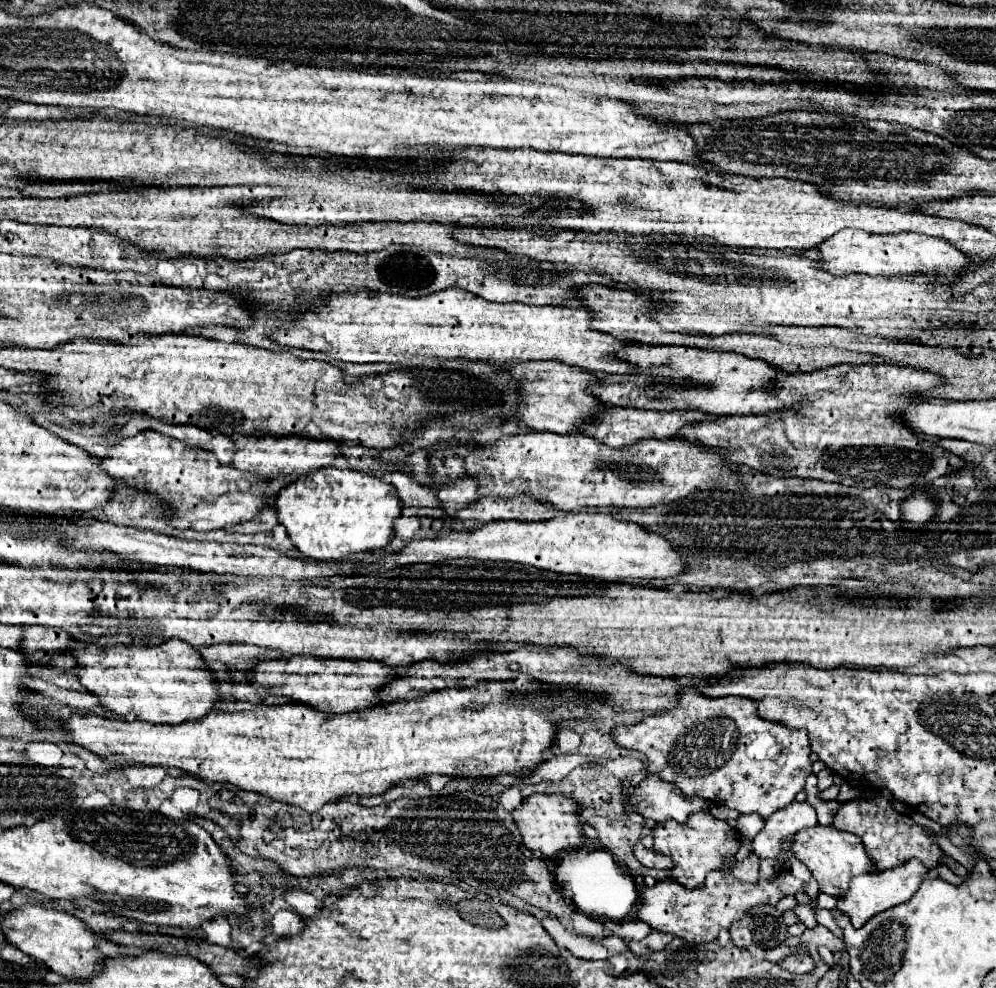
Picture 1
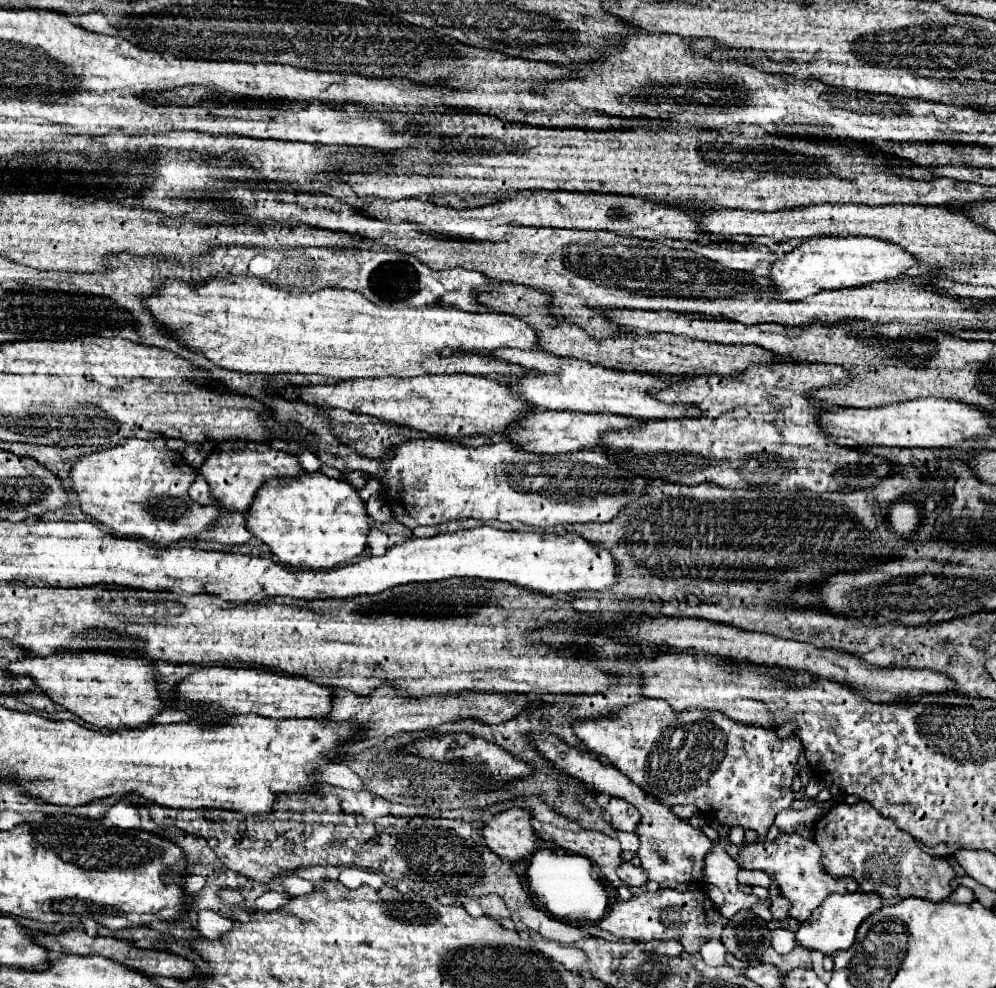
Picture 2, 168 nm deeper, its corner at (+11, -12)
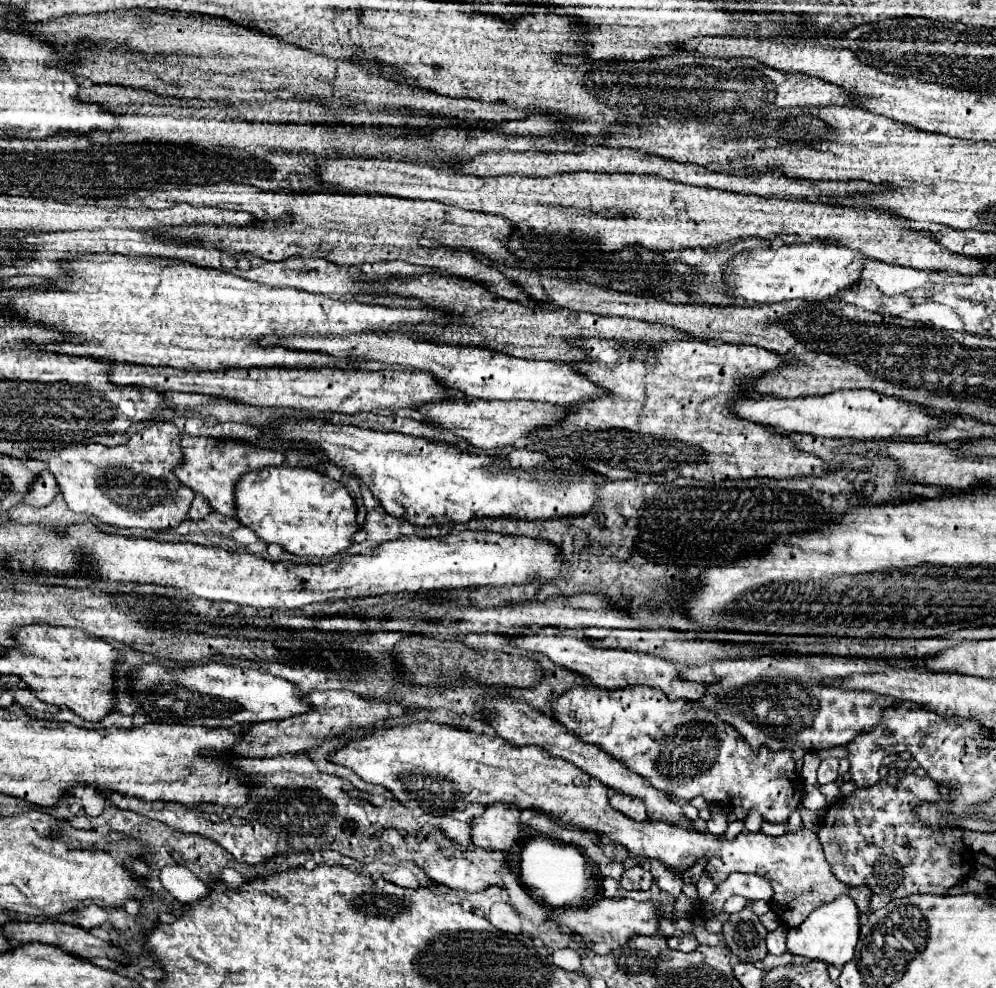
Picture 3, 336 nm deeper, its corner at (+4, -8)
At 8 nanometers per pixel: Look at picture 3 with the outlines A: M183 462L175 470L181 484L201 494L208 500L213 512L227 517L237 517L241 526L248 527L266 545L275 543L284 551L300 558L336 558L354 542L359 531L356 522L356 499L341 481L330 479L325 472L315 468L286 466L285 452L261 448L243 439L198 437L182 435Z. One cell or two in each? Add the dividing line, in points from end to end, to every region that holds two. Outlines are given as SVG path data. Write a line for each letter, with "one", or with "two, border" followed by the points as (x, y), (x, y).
A: two, border (285, 464), (250, 470), (236, 482), (234, 493), (237, 516)

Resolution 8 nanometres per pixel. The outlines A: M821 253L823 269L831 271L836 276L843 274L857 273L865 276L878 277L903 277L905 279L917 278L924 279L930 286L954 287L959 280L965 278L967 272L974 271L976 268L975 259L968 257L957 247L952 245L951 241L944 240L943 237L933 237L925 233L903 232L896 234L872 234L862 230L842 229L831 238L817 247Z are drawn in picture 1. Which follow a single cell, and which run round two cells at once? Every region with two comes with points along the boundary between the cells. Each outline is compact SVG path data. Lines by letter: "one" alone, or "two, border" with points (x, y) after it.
A: one

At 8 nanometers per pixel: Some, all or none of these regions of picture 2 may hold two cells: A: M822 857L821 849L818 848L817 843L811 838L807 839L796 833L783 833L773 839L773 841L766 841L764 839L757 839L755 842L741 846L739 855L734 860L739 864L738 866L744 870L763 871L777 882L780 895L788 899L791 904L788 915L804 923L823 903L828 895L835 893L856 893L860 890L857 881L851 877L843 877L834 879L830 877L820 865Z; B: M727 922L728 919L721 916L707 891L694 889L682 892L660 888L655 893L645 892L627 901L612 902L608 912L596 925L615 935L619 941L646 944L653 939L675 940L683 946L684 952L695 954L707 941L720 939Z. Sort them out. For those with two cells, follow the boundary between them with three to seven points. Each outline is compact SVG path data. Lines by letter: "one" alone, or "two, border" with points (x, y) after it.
A: one
B: one

